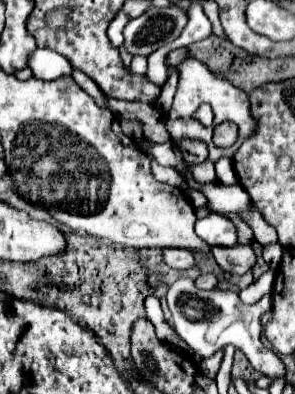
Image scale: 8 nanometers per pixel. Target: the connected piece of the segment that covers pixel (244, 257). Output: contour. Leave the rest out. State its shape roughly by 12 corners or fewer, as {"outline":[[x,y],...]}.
{"outline":[[251,246],[211,248],[217,264],[229,274],[255,266]]}

